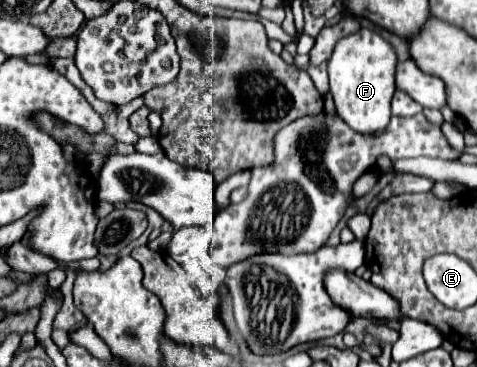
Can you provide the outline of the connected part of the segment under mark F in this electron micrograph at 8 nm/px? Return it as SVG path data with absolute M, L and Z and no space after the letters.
M361 28L341 38L329 58L329 88L339 116L359 134L375 134L387 128L391 118L391 98L395 92L397 54L381 34Z

